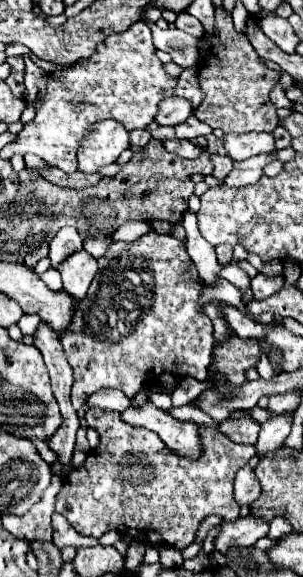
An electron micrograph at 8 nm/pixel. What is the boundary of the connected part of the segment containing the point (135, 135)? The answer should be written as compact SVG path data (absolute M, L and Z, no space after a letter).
M132 130L130 132L130 144L132 148L144 148L150 142L150 132L148 130Z

